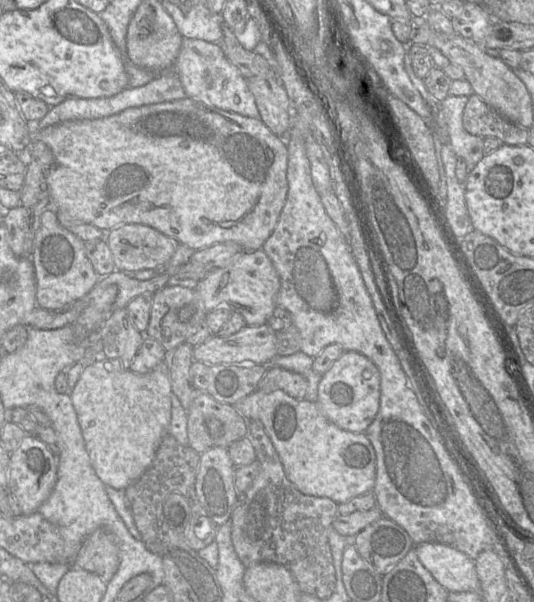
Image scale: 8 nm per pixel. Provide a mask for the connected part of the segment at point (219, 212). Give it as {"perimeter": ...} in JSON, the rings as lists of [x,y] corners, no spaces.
{"perimeter":[[[188,97],[157,104],[128,108],[117,114],[92,120],[67,121],[42,130],[31,131],[30,141],[22,156],[30,156],[41,165],[48,186],[51,205],[71,217],[96,226],[101,230],[111,230],[123,224],[143,224],[174,238],[194,250],[222,242],[235,242],[244,251],[255,251],[262,246],[272,234],[285,205],[288,182],[288,149],[286,140],[275,135],[261,119],[242,116],[210,105],[203,105]]]}

